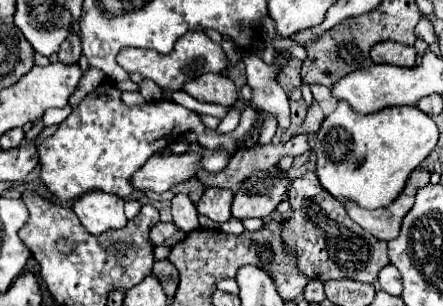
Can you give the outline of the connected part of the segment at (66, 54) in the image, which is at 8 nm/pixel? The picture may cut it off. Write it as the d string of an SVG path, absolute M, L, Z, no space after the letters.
M70 30L66 40L62 42L62 46L58 50L58 58L60 58L60 62L66 62L66 64L78 62L78 58L80 58L80 38L74 30Z

